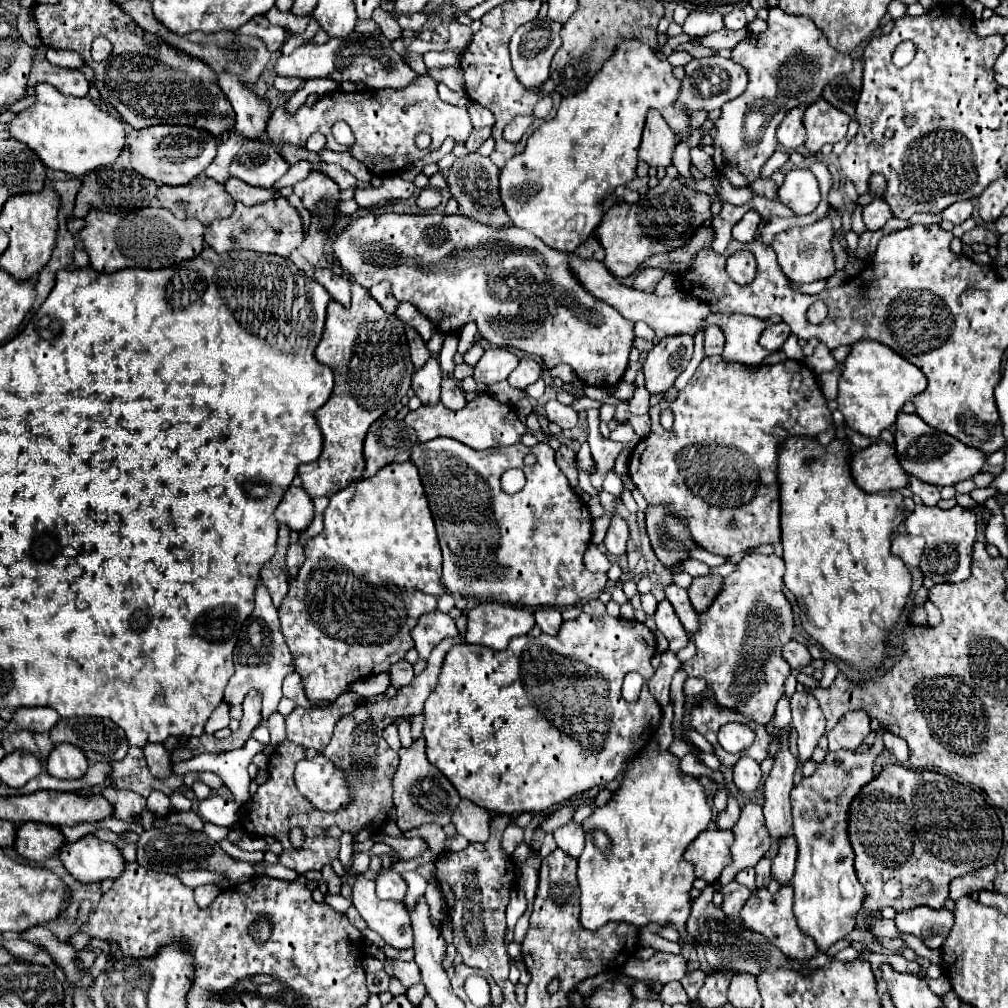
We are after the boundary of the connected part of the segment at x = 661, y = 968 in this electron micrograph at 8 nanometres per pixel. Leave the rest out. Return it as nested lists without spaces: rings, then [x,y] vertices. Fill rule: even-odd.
[[[658,951],[654,953],[648,961],[632,957],[624,965],[624,973],[638,979],[638,981],[660,981],[660,983],[670,983],[670,981],[680,981],[686,975],[686,959],[678,953],[664,953]]]

